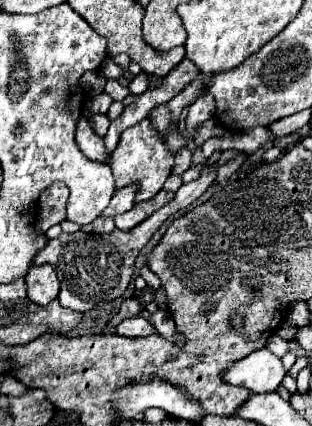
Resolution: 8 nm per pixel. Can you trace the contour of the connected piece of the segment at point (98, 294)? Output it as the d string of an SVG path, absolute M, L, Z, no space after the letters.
M214 169L210 171L204 171L196 181L190 181L190 183L184 183L178 191L176 191L176 197L164 205L162 209L158 209L156 213L152 213L148 219L144 219L140 225L136 225L134 229L130 231L120 231L120 229L114 229L112 233L108 235L88 235L88 233L82 233L82 231L76 231L76 233L62 233L60 237L56 239L50 239L46 243L44 249L40 249L34 257L34 265L42 265L42 263L50 263L60 281L62 281L62 297L58 297L60 305L68 307L68 309L74 309L74 311L90 311L90 309L96 309L104 303L110 303L118 297L122 297L124 289L128 287L130 279L132 279L132 267L134 267L134 261L140 253L140 249L148 243L148 239L152 237L152 233L172 215L176 213L178 209L184 209L188 207L192 201L196 201L214 181Z

